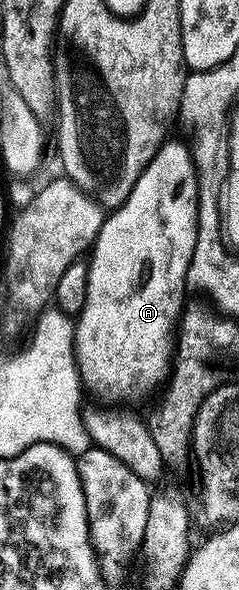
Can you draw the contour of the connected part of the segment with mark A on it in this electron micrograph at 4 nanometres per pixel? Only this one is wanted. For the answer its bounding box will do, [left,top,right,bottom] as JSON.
[74,142,198,406]

